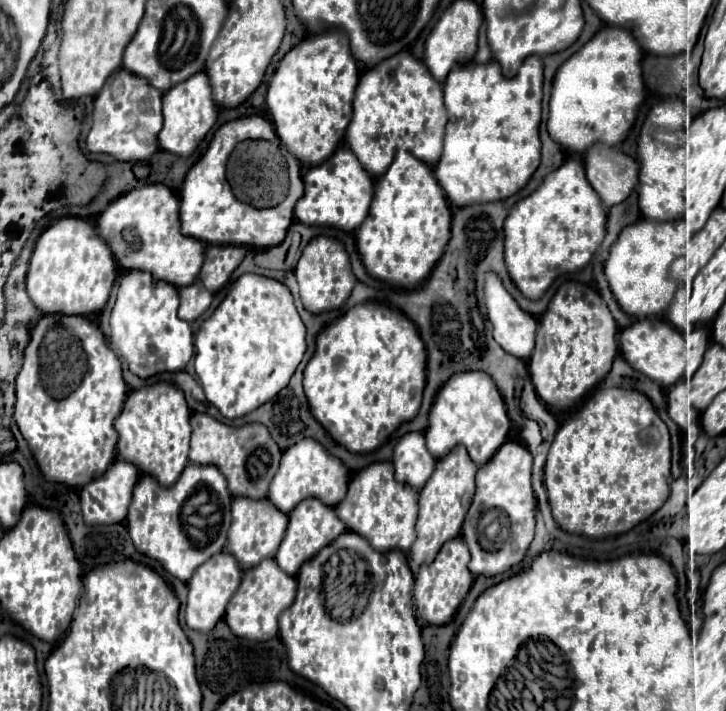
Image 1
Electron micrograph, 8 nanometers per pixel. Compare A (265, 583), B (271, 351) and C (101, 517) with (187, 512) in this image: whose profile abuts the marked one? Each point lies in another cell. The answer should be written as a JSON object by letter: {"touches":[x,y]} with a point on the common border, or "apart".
{"A":"apart","B":"apart","C":{"touches":[131,497]}}

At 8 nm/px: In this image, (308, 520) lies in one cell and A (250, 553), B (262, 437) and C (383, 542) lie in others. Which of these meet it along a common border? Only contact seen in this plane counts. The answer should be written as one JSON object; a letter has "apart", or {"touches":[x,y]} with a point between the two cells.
{"A":{"touches":[283,537]},"B":"apart","C":{"touches":[339,518]}}

